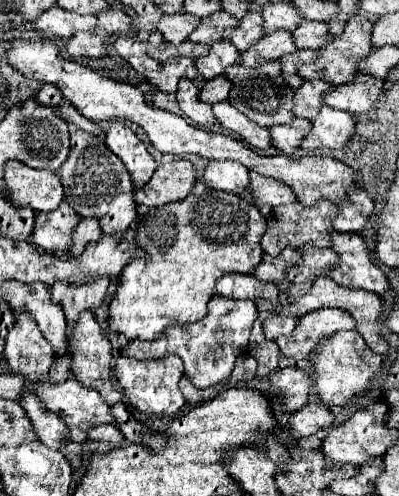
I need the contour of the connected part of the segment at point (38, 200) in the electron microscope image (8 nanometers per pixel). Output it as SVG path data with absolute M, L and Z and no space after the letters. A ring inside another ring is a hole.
M7 161L3 181L13 207L53 211L63 201L63 185L49 169L31 169L19 161Z

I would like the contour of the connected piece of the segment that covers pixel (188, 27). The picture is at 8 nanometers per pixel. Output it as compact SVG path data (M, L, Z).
M181 13L181 15L163 15L163 19L159 19L157 23L157 31L163 35L165 41L169 43L181 43L189 37L189 33L197 27L199 19L193 17L193 15L187 15L187 13Z

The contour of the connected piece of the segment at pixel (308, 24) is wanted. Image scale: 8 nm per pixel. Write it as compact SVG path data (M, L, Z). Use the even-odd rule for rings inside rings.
M305 19L301 21L301 27L297 27L297 31L293 31L291 35L299 49L321 49L329 37L329 31L327 23Z

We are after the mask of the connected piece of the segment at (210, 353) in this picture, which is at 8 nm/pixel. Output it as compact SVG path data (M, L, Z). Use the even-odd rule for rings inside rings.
M213 297L209 301L207 315L197 323L187 323L183 327L171 327L171 333L163 333L153 341L129 341L121 347L121 355L135 359L159 359L167 355L179 355L185 363L185 375L193 381L195 387L205 389L223 379L227 379L233 371L233 363L237 355L247 349L251 325L257 319L257 307L253 301L239 301L227 297Z

